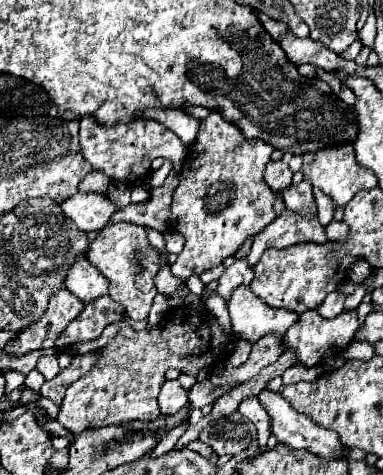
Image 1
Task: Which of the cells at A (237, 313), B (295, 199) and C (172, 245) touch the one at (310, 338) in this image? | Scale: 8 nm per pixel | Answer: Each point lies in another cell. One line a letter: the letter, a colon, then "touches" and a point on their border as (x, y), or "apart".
A: touches (290, 327)
B: apart
C: apart

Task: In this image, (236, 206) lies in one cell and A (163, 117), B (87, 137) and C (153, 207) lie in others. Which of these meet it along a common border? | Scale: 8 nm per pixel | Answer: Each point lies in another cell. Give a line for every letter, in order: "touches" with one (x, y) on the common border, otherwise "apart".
A: touches (196, 134)
B: touches (184, 158)
C: touches (174, 192)

